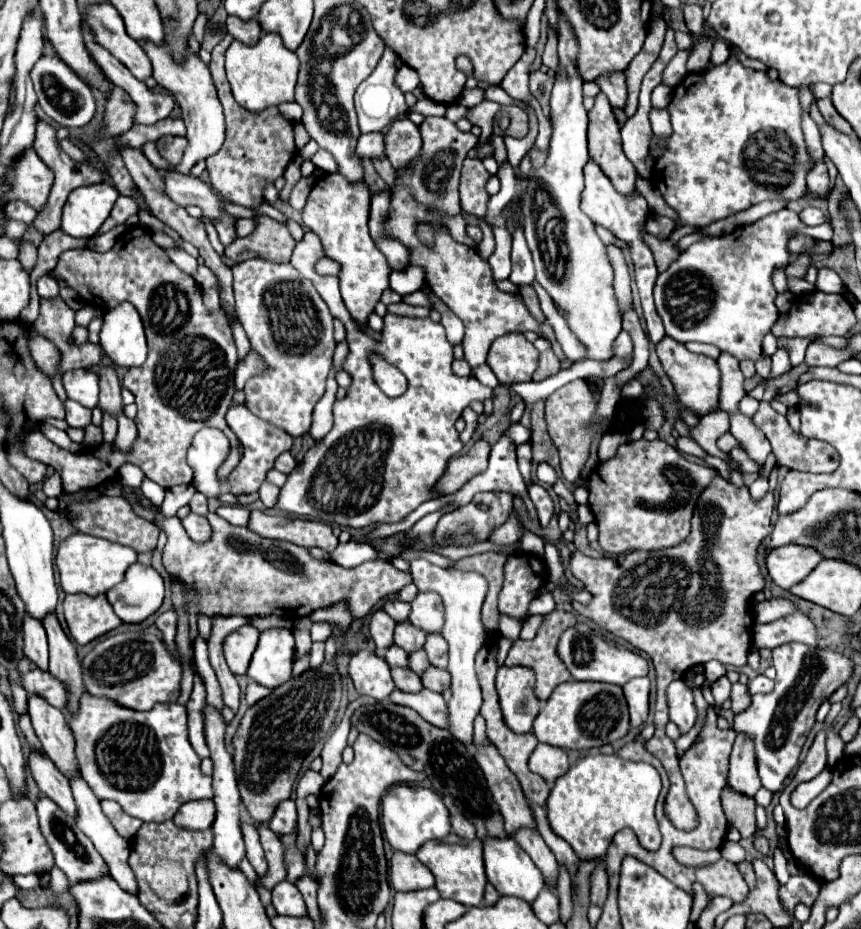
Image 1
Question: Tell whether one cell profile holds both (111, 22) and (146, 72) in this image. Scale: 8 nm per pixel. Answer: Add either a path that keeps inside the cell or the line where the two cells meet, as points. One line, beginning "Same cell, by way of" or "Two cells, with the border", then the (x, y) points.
Same cell, by way of (120, 33)

